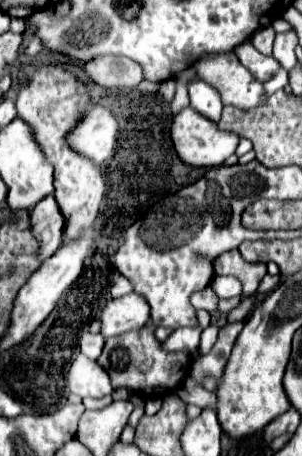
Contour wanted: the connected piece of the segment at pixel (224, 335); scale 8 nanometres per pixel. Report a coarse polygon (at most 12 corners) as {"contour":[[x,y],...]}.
{"contour":[[242,323],[222,327],[212,351],[194,359],[190,377],[222,377]]}

